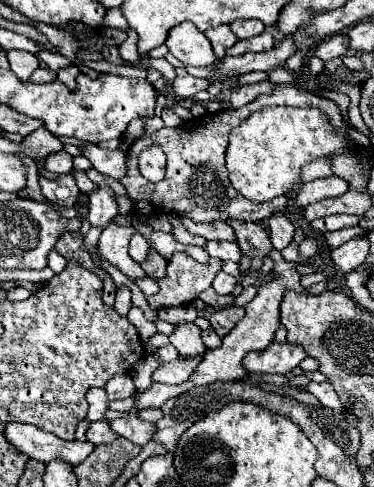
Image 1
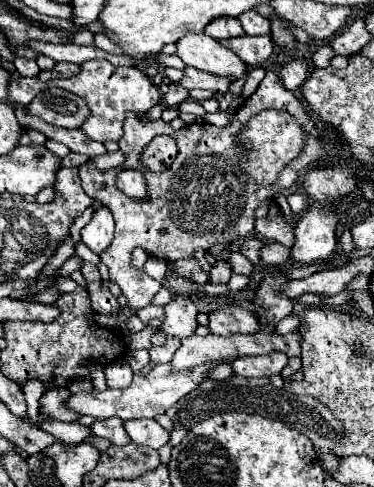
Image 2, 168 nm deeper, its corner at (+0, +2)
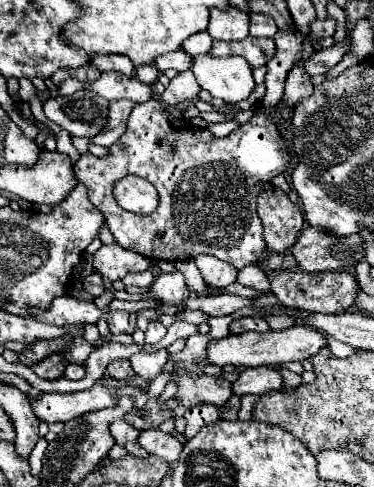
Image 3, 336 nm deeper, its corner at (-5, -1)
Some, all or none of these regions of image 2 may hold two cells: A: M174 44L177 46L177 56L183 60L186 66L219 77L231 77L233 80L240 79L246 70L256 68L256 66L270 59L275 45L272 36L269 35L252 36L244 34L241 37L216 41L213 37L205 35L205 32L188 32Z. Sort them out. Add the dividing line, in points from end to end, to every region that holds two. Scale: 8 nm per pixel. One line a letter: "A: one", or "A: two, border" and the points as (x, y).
A: two, border (219, 42), (229, 48), (249, 68)

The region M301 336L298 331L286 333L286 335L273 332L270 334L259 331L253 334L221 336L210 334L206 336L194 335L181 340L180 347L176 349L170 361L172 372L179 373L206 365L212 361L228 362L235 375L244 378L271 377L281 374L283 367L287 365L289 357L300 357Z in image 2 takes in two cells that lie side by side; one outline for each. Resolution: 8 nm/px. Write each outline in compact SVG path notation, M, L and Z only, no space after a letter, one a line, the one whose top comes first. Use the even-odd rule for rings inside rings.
M263 331L237 336L221 336L215 334L206 336L194 335L192 337L186 337L185 340L181 340L180 347L176 349L175 354L170 361L170 368L172 372L179 373L198 367L199 365L212 363L212 361L220 360L231 364L237 357L247 355L268 355L268 353L272 353L272 351L286 353L289 357L300 357L302 353L300 341L301 336L298 331L292 331L286 333L286 335L277 334L277 332L267 334Z
M272 351L268 355L247 355L237 357L231 362L235 375L244 378L271 377L281 374L283 367L287 365L289 356L286 353Z

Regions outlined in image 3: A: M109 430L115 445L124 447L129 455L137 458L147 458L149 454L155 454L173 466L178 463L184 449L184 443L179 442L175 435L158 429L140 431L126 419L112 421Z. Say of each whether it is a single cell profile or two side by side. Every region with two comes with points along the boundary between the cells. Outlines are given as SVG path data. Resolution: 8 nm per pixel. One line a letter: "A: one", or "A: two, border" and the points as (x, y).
A: two, border (141, 431), (137, 440), (149, 453)

